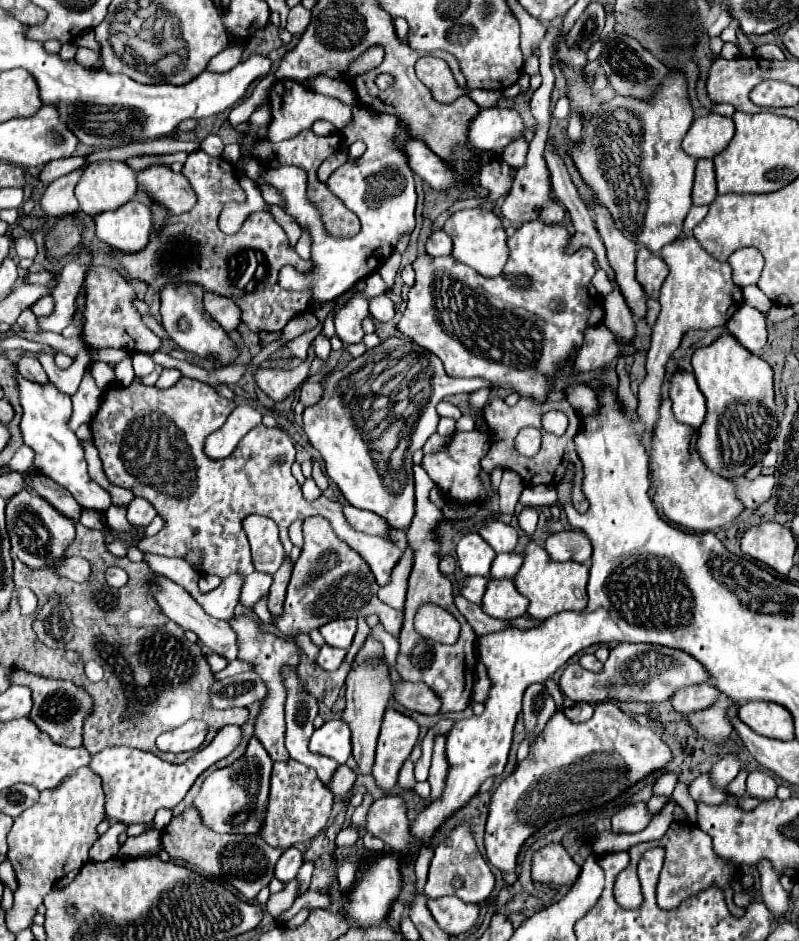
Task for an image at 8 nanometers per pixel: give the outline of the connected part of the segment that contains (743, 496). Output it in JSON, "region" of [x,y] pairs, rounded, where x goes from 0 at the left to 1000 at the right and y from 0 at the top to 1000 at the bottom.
{"region":[[[949,506],[946,510],[936,510],[936,508],[921,508],[916,510],[921,514],[921,519],[926,521],[924,527],[931,533],[934,540],[946,542],[949,538],[954,538],[956,533],[964,531],[966,519],[969,519],[969,508],[966,506]]]}

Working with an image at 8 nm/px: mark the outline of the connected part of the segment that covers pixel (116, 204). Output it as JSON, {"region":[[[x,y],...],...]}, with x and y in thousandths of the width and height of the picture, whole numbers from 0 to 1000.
{"region":[[[118,172],[95,198],[100,223],[110,230],[145,223],[165,213],[170,204],[170,183],[158,172]]]}

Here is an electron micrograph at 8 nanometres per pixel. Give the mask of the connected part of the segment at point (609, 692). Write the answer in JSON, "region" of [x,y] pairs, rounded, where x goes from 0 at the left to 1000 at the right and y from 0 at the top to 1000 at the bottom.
{"region":[[[773,684],[763,691],[763,699],[758,701],[756,710],[751,714],[731,712],[723,704],[711,706],[701,718],[701,731],[716,746],[809,746],[809,748],[826,748],[839,744],[839,740],[846,738],[846,733],[866,727],[886,725],[886,714],[881,714],[881,708],[861,697],[859,693],[834,689],[834,687],[819,687],[819,684]]]}

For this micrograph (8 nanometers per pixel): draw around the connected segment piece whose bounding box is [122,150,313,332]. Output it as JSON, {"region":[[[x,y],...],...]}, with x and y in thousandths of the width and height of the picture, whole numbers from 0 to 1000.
{"region":[[[253,159],[235,164],[228,185],[245,202],[248,215],[238,225],[213,230],[210,238],[200,247],[188,249],[185,261],[173,270],[155,270],[153,281],[163,295],[183,300],[193,308],[203,308],[205,302],[243,300],[255,308],[285,315],[303,327],[303,342],[315,353],[350,353],[360,340],[385,329],[385,310],[360,310],[348,302],[348,289],[363,281],[373,289],[388,289],[390,276],[378,276],[363,261],[358,247],[343,234],[338,225],[313,227],[300,244],[290,251],[275,247],[273,227],[288,213],[305,215],[308,206],[298,196],[295,176],[278,166],[265,168]]]}

